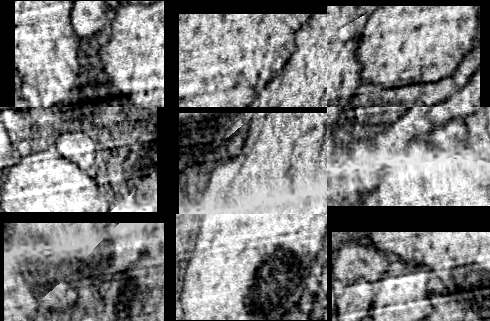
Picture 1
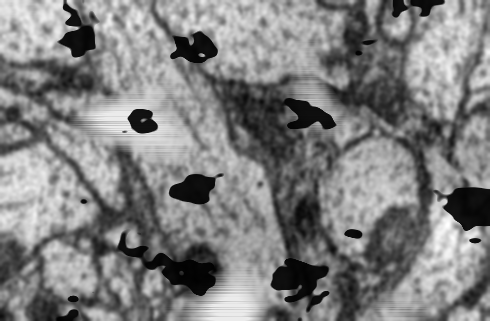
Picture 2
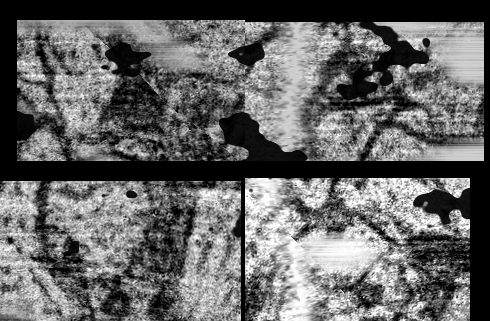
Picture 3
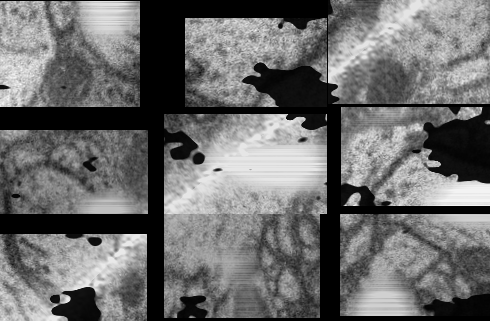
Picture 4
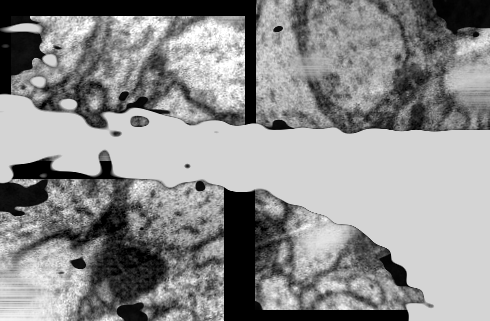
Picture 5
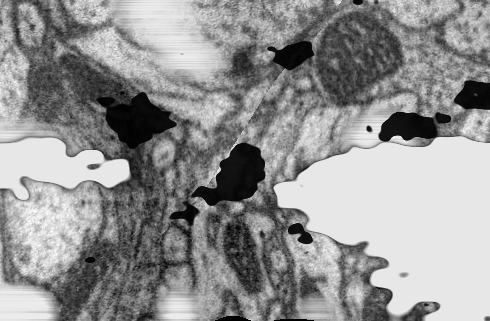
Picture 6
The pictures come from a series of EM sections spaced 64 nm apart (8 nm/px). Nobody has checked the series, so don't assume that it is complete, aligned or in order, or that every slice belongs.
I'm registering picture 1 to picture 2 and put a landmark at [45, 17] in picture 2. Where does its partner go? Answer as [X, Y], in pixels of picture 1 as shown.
[407, 32]

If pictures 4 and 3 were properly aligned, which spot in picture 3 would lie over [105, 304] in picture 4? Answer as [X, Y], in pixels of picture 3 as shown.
[128, 317]

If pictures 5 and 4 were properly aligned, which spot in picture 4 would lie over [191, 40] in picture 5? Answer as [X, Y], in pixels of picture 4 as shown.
[415, 178]

